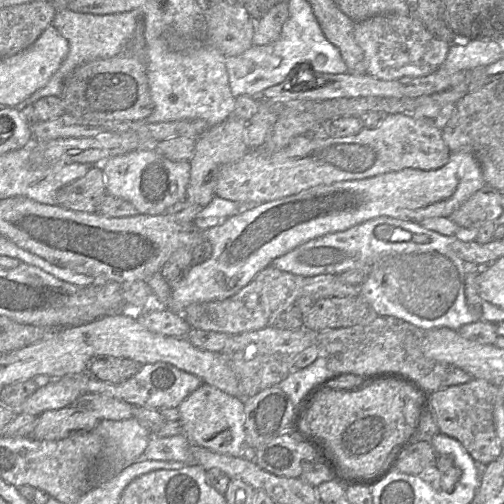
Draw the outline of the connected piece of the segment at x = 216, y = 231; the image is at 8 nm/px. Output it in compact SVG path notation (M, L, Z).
M455 152L450 154L449 161L441 168L431 171L422 171L418 169L406 168L400 171L388 172L384 174L380 174L377 176L373 176L370 178L359 179L359 180L349 180L349 181L341 181L335 182L329 185L318 185L306 190L303 190L297 194L290 195L287 197L279 198L273 201L265 202L262 204L254 205L252 208L243 211L240 214L229 217L225 220L222 220L218 225L207 228L204 231L204 240L208 240L212 246L212 253L205 261L192 265L186 274L182 277L182 279L177 283L177 286L171 289L171 295L169 297L169 309L175 313L182 314L184 309L193 303L201 303L201 302L210 302L210 301L221 301L225 300L233 295L235 295L238 291L240 291L244 286L246 286L260 271L270 266L272 261L279 256L282 256L294 248L306 243L309 240L321 237L323 235L340 232L347 230L357 224L365 222L367 220L377 218L380 216L388 216L392 218L397 218L404 221L414 221L420 222L425 218L433 218L433 217L449 217L455 210L457 210L466 200L468 200L475 192L480 190L483 186L485 186L485 181L483 178L481 167L478 161L471 153L466 152Z

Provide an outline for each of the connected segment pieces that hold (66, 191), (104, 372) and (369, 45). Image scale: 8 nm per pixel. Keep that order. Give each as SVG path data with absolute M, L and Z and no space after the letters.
M91 165L83 177L58 190L56 205L71 210L94 213L97 212L106 194L107 187L101 167Z
M100 356L90 362L88 372L99 380L119 384L134 376L141 367L131 359Z
M382 14L354 22L353 33L364 53L366 74L384 81L433 73L445 61L452 44L432 34L421 21L397 14Z

